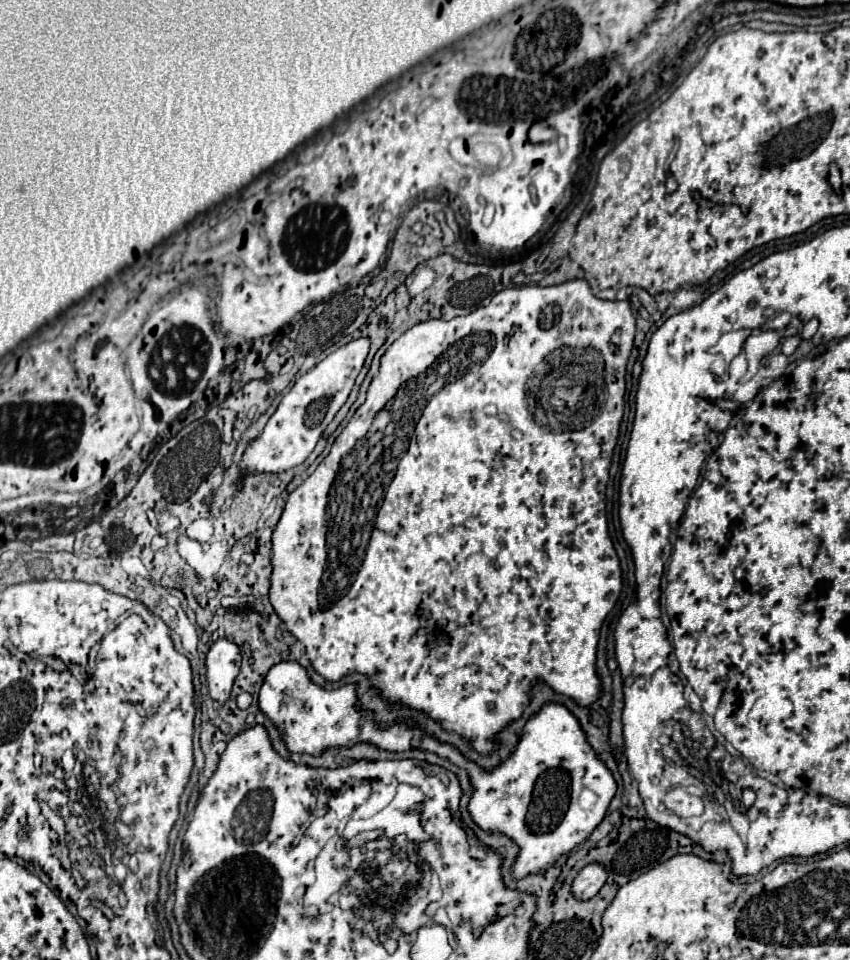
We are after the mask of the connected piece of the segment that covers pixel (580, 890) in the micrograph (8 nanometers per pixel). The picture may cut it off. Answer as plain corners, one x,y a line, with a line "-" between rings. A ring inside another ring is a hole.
591,863
587,867
583,867
579,871
579,875
573,879
573,885
571,885
571,893
577,897
577,899
591,899
599,893
599,889
605,885
607,881
607,873
601,865
597,863

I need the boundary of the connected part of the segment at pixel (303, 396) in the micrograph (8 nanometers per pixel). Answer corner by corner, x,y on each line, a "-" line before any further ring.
357,339
337,349
335,353
325,357
319,365
315,365
311,371
301,375
295,381
295,385
283,395
277,411
269,417
267,425
263,427
263,433
247,445
239,463
241,479
255,473
281,473
301,465
317,445
323,429
345,405
367,353
369,339

